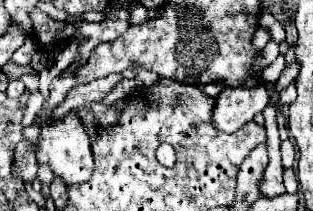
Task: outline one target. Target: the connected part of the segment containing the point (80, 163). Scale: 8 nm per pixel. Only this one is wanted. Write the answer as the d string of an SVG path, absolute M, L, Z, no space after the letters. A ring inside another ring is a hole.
M68 112L60 120L52 120L40 132L42 132L42 140L38 142L38 150L36 150L38 162L46 162L54 170L54 174L64 178L66 184L80 184L80 182L90 180L92 170L94 170L90 138L86 134L86 128L84 128L78 112Z

